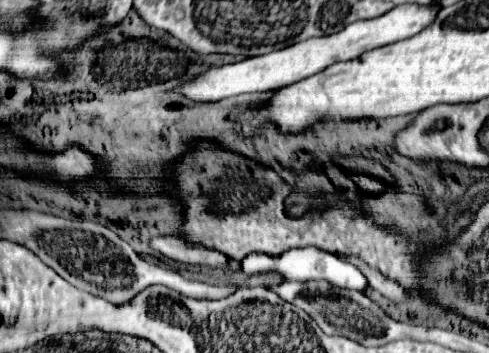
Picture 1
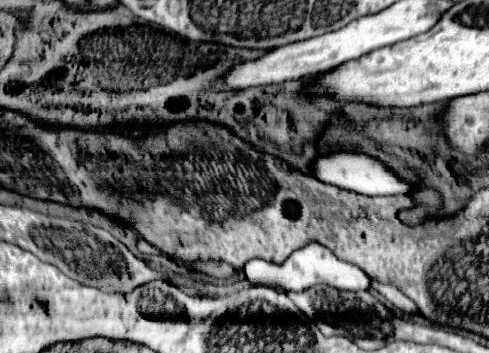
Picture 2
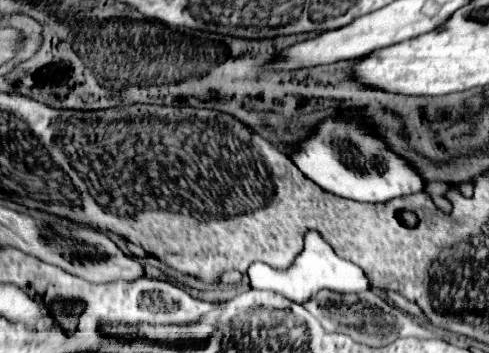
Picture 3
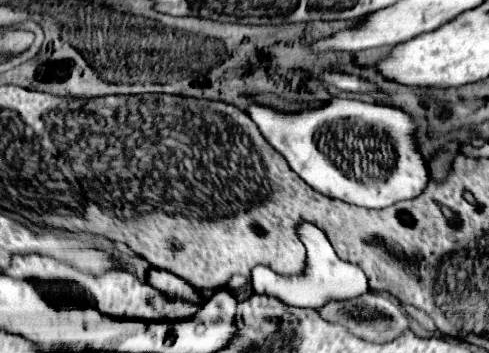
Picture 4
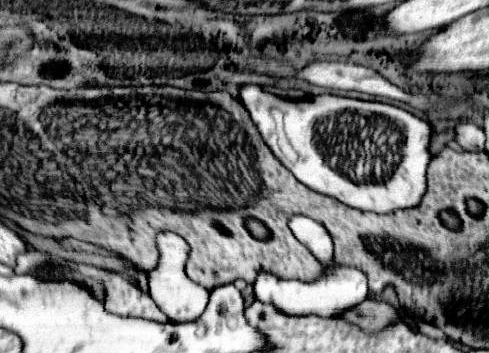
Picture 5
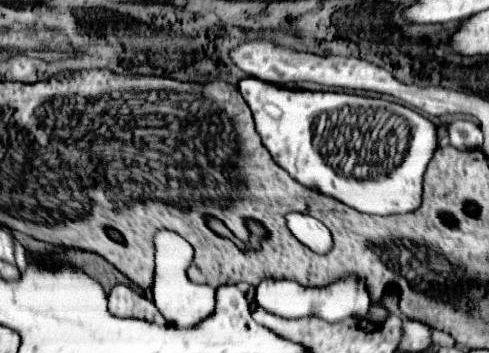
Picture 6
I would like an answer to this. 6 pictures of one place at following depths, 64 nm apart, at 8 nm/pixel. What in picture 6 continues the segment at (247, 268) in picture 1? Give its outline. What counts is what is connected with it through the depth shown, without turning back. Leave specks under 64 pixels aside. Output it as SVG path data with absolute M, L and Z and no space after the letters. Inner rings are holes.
M297 212L287 214L285 219L290 232L310 250L326 254L332 248L331 233L319 220ZM344 278L340 282L334 282L326 288L304 288L296 282L290 280L264 280L256 288L256 304L280 318L296 320L296 318L306 318L306 316L318 316L326 322L342 322L344 318L352 316L364 316L372 304L368 290L362 280L358 278Z

